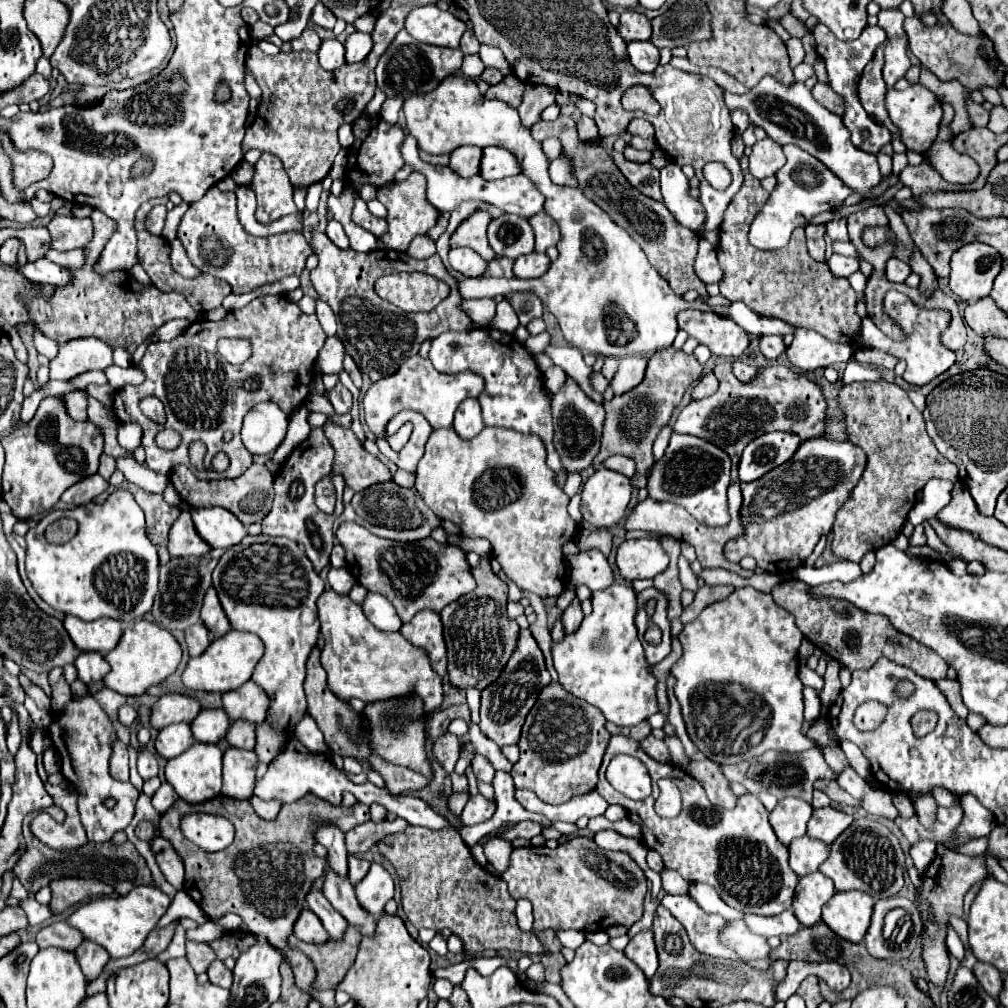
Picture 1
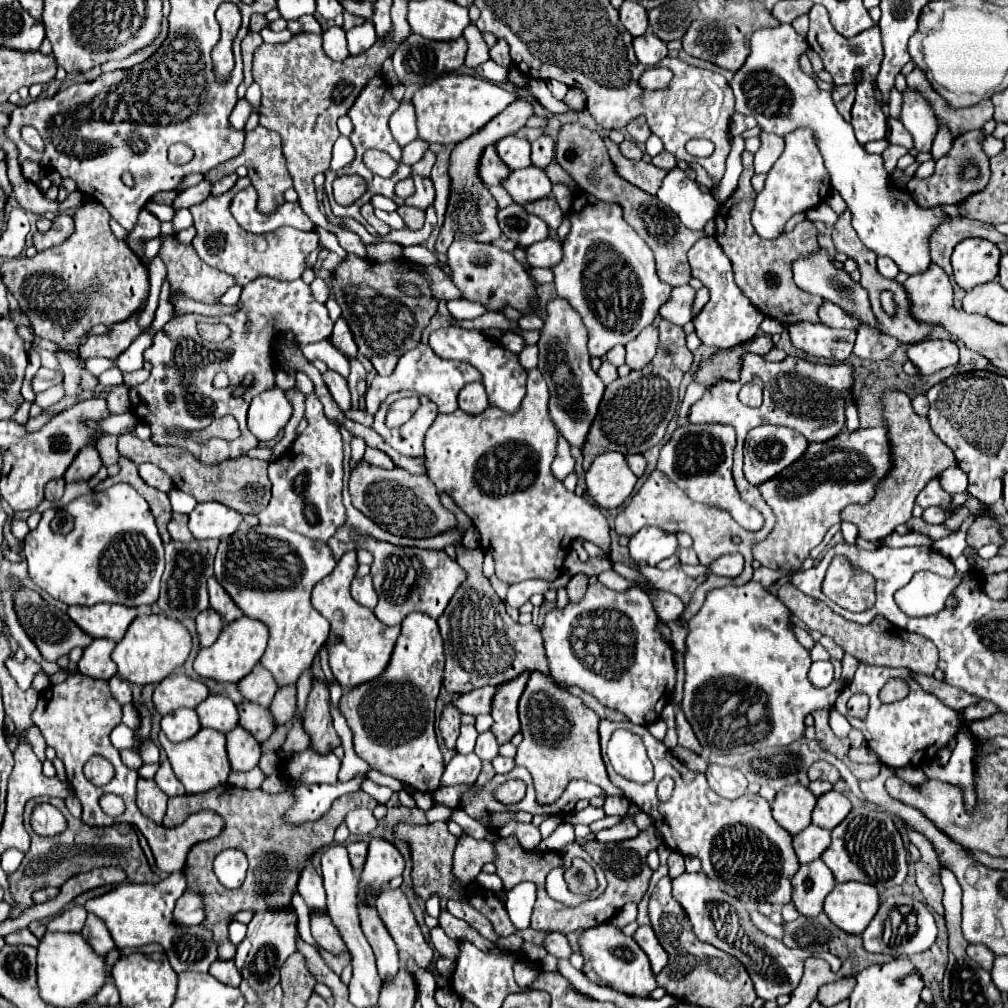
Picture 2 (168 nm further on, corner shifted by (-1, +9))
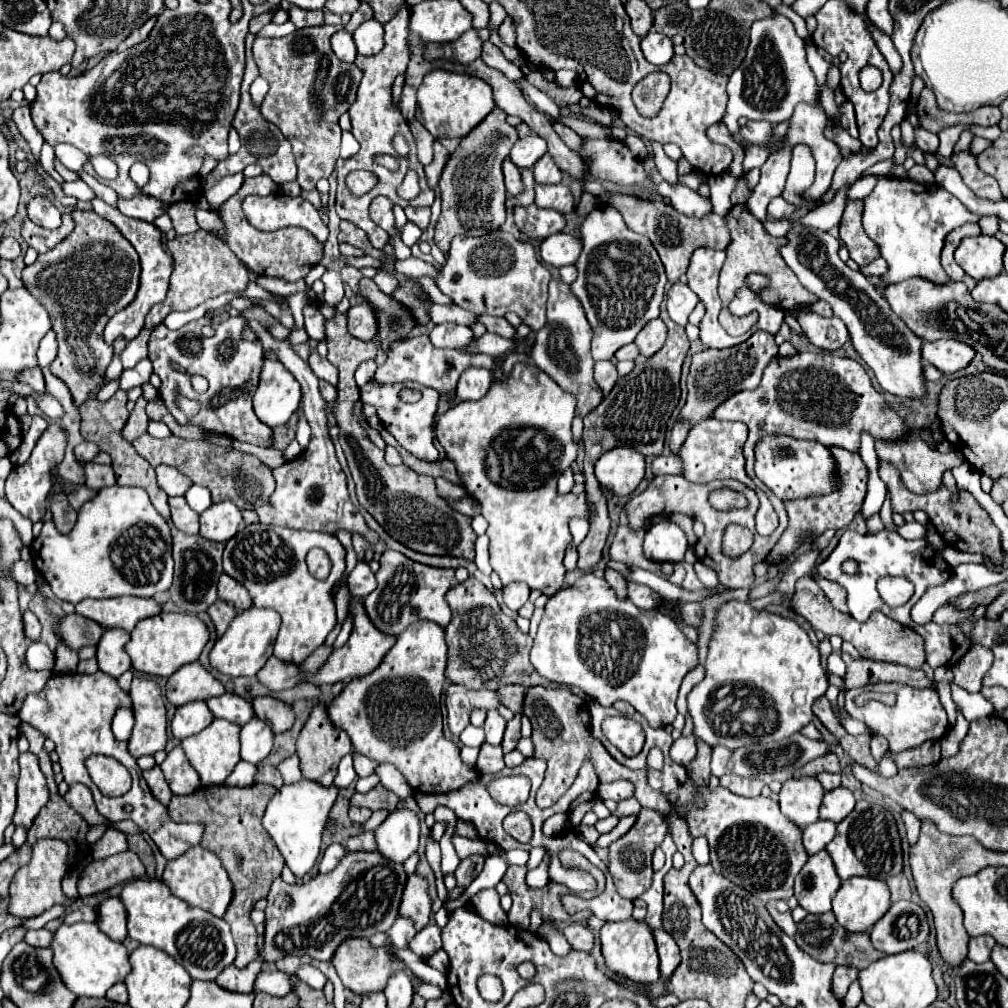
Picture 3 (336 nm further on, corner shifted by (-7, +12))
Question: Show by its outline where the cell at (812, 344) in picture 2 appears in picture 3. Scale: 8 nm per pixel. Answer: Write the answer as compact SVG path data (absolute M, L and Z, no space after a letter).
M802 314L798 316L798 324L800 328L806 332L808 340L822 348L822 350L838 350L846 340L848 340L848 332L846 326L842 324L842 320L838 320L836 316L832 318L822 318L818 314Z

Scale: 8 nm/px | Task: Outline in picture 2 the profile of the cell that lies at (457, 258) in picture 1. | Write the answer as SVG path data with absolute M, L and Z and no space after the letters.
M454 241L448 249L448 265L452 267L452 273L454 273L452 281L464 291L466 299L482 301L484 305L488 305L494 311L502 309L504 303L510 303L514 309L528 313L528 301L530 301L530 297L536 295L536 291L534 291L524 267L508 251L502 251L500 247L496 247L492 243L488 245L488 243L476 243L476 241Z

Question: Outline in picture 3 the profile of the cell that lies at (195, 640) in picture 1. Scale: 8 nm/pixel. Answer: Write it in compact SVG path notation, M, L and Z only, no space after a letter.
M218 598L214 602L214 608L210 608L208 614L210 614L210 618L212 618L214 626L216 626L216 634L222 636L226 632L228 624L232 622L232 618L238 614L238 610L232 604L228 604L228 602L224 602L224 600Z

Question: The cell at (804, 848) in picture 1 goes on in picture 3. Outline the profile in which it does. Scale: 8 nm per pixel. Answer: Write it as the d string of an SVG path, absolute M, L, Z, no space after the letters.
M818 820L804 828L804 848L812 856L826 848L826 844L836 836L836 824L830 820Z

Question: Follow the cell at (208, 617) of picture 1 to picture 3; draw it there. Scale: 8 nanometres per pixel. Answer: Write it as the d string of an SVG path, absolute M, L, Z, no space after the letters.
M222 574L220 576L220 582L218 582L218 596L222 600L226 600L228 604L234 604L238 608L238 612L246 610L252 606L252 598L248 594L246 588L242 588L242 584L234 578L230 578L228 574Z

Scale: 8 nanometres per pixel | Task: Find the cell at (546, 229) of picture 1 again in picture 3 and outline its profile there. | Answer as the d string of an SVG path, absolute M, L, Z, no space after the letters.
M536 184L536 206L538 208L554 208L562 214L568 214L574 210L574 196L562 184L556 184L556 186Z

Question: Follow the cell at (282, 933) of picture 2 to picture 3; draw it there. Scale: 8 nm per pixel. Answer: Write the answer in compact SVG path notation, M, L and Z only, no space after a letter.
M346 852L338 866L328 874L318 874L316 878L304 882L302 886L286 884L282 878L272 882L266 906L266 938L260 960L276 962L286 954L308 954L316 960L332 960L336 948L348 938L370 938L376 932L386 932L394 924L406 886L408 874L402 864L384 858L380 852Z

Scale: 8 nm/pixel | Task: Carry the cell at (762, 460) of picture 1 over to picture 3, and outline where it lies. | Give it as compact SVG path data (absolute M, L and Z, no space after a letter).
M764 436L756 448L756 476L780 498L780 500L798 500L806 496L824 496L840 488L836 460L830 448L808 442L792 440L788 436Z

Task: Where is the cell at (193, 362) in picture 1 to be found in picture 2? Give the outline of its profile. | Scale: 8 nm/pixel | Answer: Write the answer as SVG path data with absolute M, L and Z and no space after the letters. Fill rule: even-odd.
M260 277L248 283L242 289L240 309L232 315L224 317L204 317L204 315L180 315L168 321L148 347L148 361L152 363L150 377L136 387L130 387L130 403L132 411L144 421L152 431L152 443L160 445L180 445L188 449L202 463L222 463L228 459L238 459L250 449L258 445L256 437L246 427L246 411L254 395L264 389L276 387L276 353L274 339L282 333L292 333L296 343L318 343L332 335L332 319L322 303L318 303L310 287L302 281L278 281ZM200 321L208 323L226 323L232 333L222 343L204 341L198 335L196 325ZM246 323L252 323L252 329L246 331ZM216 373L226 373L230 383L224 389L214 387ZM138 397L138 399L134 399ZM222 415L234 415L240 425L240 437L234 441L210 439L204 445L196 445L188 439L182 439L174 433L176 427L184 427L188 431L204 429L212 423L212 419Z

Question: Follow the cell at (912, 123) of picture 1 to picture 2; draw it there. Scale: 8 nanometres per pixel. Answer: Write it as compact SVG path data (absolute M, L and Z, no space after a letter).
M906 87L906 91L902 93L900 121L904 123L906 131L912 135L914 149L930 151L932 139L938 131L938 123L936 123L932 105L928 103L928 99L924 99L924 95L920 91Z

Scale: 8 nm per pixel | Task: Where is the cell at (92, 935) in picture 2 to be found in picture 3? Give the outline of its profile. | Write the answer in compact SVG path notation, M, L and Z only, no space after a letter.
M106 898L98 908L98 926L106 936L116 942L124 942L128 936L126 930L126 908L120 898Z

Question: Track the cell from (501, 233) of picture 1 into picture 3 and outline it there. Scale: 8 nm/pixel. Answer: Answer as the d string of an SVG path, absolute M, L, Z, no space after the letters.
M536 204L516 206L514 222L518 224L520 232L524 232L530 240L544 240L552 234L562 232L566 226L564 214L556 210L542 210Z

